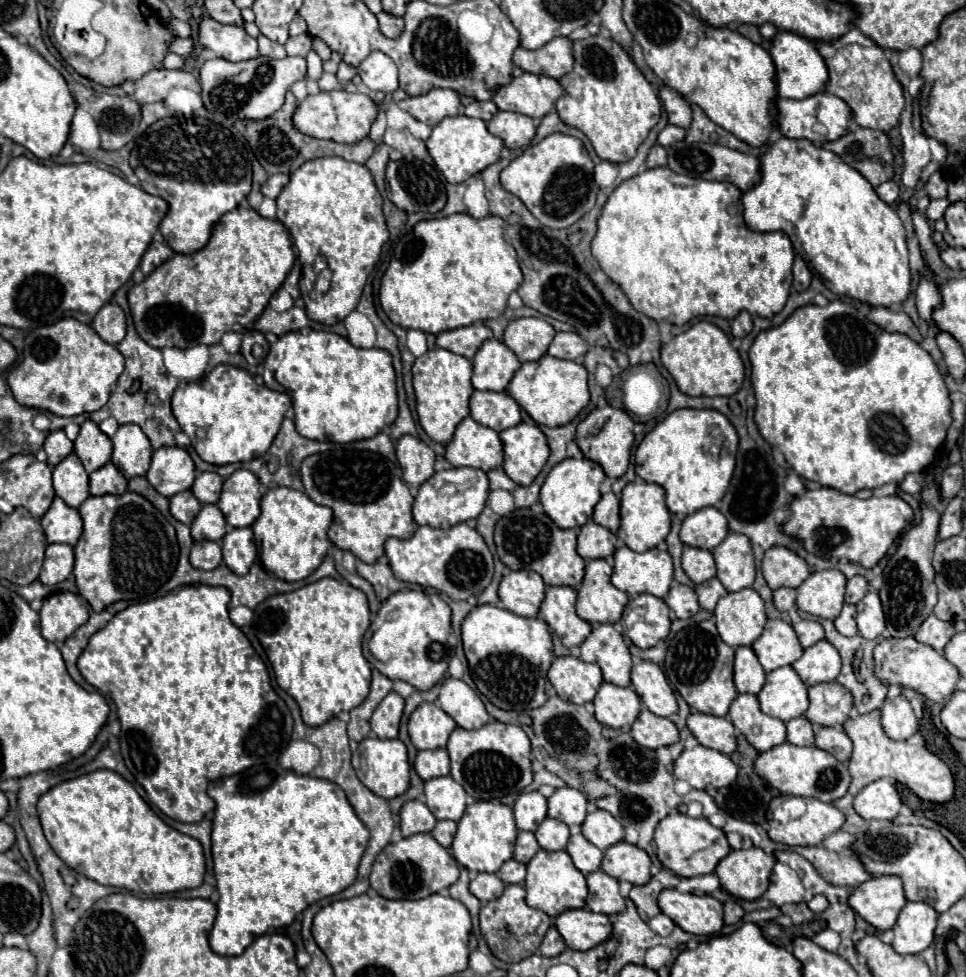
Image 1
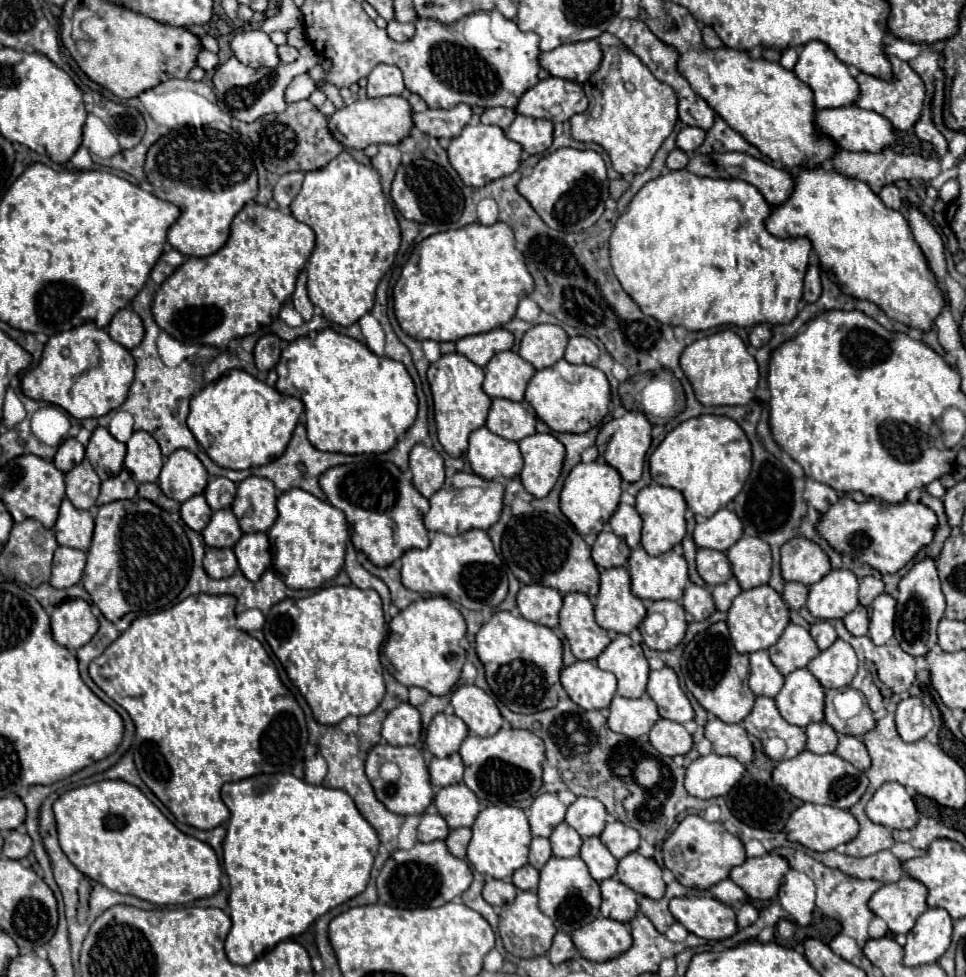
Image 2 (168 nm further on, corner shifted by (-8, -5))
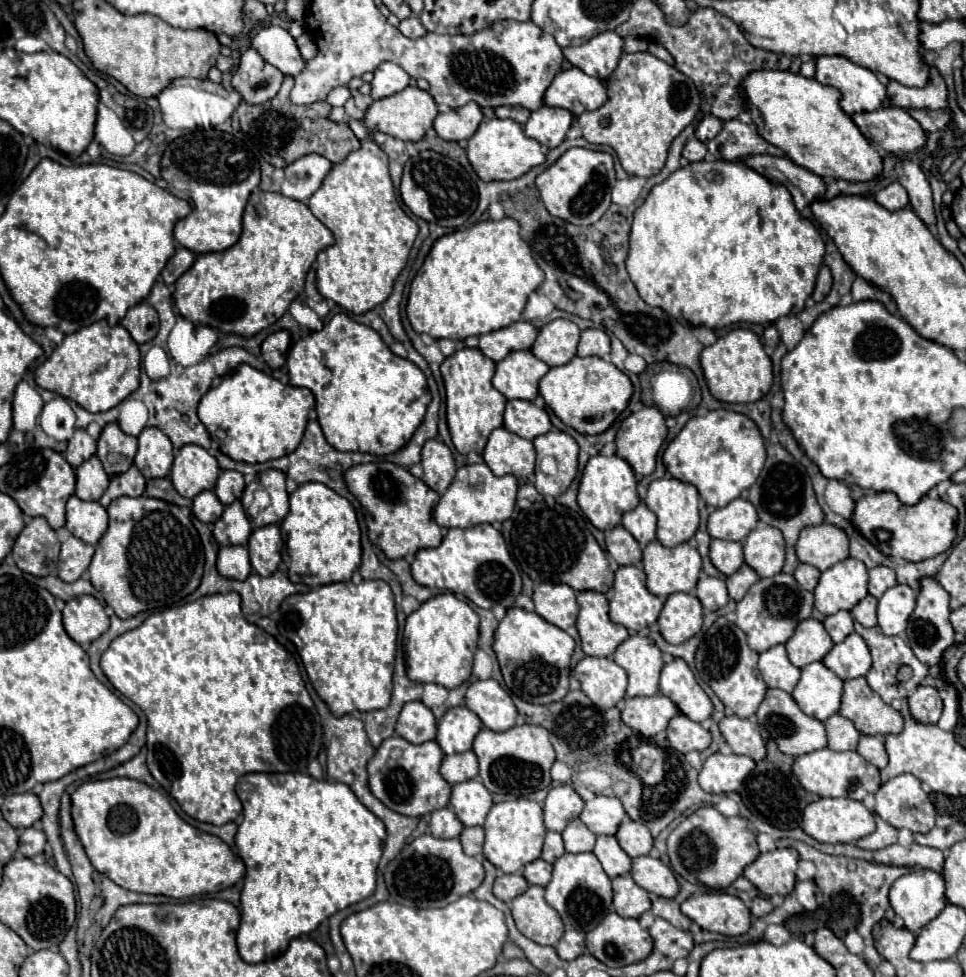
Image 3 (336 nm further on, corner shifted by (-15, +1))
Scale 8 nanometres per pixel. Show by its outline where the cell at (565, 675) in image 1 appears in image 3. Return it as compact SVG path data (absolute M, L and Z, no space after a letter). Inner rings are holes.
M585 656L573 668L573 676L579 680L581 690L595 702L595 706L611 708L623 696L627 688L627 672L611 658Z

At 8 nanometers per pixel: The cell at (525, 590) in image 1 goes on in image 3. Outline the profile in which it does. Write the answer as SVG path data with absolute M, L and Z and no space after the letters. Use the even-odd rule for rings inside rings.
M537 584L533 592L533 602L535 612L561 630L567 630L577 620L579 606L575 600L575 590L567 584Z

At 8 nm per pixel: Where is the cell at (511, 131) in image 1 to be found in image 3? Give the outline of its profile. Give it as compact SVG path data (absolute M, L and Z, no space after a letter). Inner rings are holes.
M543 106L535 112L531 112L523 130L525 130L525 136L535 138L543 148L551 150L563 142L567 130L571 126L571 120L573 120L573 116L569 110Z

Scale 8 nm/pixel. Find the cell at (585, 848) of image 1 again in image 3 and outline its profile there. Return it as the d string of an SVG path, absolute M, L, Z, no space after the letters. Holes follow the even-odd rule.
M597 836L597 844L593 848L593 854L601 862L605 874L609 878L627 874L631 870L631 858L621 850L615 836Z

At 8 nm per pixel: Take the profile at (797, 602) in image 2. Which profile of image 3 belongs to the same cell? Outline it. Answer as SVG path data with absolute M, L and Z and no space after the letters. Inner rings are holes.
M799 564L793 576L795 576L795 580L799 582L799 586L801 586L803 590L813 592L815 586L817 586L819 574L821 574L821 572L819 572L817 568L813 568L813 566L809 566L809 564Z

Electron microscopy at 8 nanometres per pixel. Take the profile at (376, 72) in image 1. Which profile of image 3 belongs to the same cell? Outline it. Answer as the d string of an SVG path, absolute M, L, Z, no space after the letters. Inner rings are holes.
M383 62L375 70L375 78L371 82L371 98L379 100L385 96L391 96L395 92L401 92L403 88L409 86L409 74L395 62Z

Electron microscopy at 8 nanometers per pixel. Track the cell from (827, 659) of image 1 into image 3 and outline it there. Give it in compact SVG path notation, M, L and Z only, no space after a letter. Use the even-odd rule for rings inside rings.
M853 632L829 650L829 654L823 658L823 664L841 680L861 678L871 668L871 654L863 638Z

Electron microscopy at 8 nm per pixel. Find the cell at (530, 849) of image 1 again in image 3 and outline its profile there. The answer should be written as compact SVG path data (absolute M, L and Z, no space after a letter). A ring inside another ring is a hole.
M547 832L545 836L545 844L543 844L543 854L541 858L549 864L553 864L559 856L565 854L565 848L563 848L563 840L561 840L561 834L559 832Z

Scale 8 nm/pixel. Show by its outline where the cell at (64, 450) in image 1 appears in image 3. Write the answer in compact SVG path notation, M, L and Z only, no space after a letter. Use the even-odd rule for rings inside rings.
M75 430L73 438L67 444L65 460L71 464L71 468L77 468L81 462L91 458L95 450L97 450L97 442L85 430Z

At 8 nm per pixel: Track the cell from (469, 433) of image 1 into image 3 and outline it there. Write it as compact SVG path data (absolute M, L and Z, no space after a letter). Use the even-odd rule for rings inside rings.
M495 428L485 444L483 460L495 476L513 474L515 478L527 478L535 470L535 448L533 442Z

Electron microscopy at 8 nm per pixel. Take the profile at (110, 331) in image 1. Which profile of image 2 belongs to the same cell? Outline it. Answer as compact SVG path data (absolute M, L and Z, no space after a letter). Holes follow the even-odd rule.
M122 308L120 312L114 314L110 326L108 326L108 334L122 344L124 348L134 348L140 344L140 340L144 338L144 326L140 316L132 310L132 308Z

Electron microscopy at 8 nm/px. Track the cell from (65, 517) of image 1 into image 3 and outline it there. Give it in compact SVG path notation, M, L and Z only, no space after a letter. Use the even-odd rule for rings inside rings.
M77 496L67 500L67 530L95 546L107 530L107 512L99 502L83 502Z

